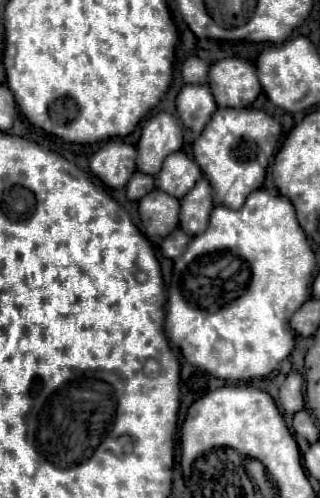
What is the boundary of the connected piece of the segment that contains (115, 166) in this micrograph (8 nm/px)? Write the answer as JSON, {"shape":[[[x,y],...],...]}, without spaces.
{"shape":[[[113,139],[91,157],[89,167],[111,189],[123,189],[135,173],[135,157],[137,151],[133,145]]]}

